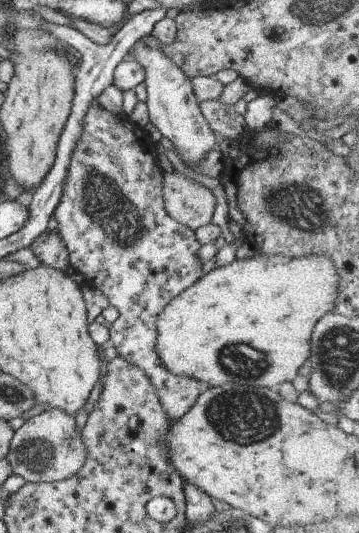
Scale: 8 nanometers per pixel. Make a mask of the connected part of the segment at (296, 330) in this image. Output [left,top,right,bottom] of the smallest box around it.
[155,254,339,389]

